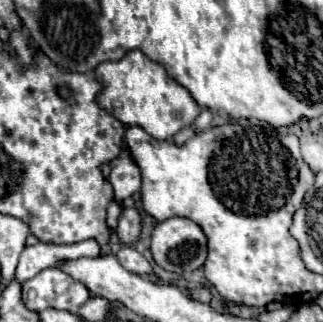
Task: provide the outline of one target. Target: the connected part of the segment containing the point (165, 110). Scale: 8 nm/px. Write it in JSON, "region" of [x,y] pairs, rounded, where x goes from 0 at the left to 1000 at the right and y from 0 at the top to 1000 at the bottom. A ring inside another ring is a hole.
{"region":[[[402,155],[359,193],[303,199],[291,236],[316,261],[316,280],[297,304],[303,323],[384,391],[433,391],[483,435],[520,435],[545,410],[588,398],[601,366],[619,354],[619,335],[594,311],[588,286],[539,255],[502,199],[452,180],[433,155]]]}

